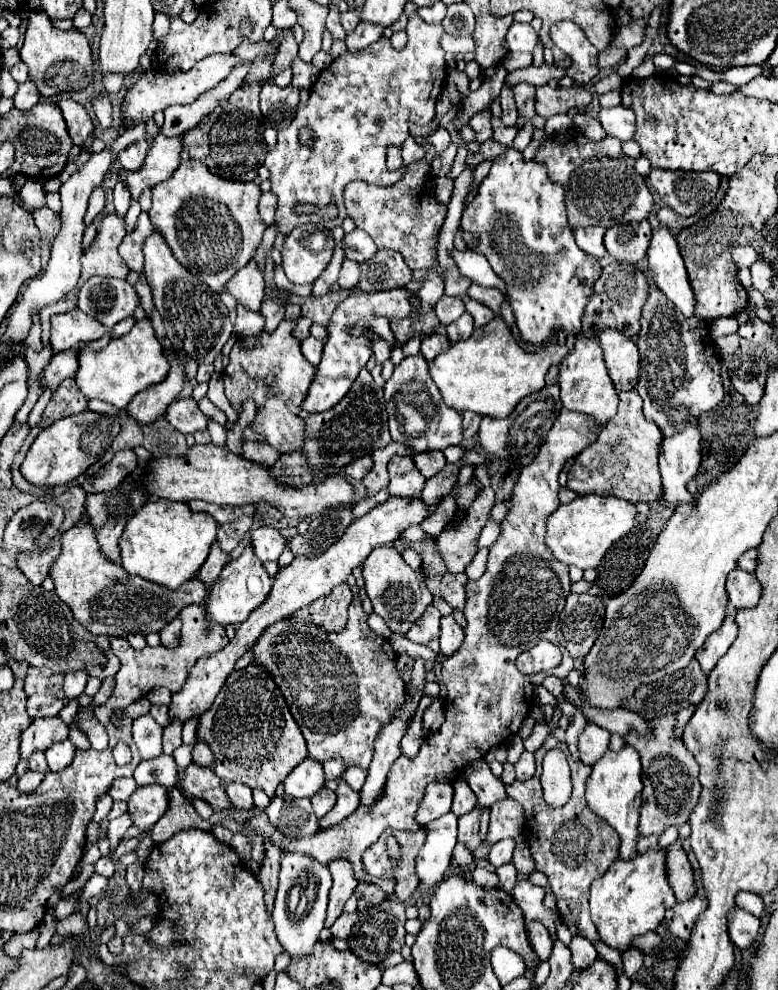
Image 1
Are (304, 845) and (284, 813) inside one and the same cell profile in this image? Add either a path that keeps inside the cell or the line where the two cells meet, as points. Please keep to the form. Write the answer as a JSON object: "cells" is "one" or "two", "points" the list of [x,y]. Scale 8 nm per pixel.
{"cells":"two","points":[[265,812],[268,816],[268,821],[284,837],[287,837],[288,839],[299,839],[302,837],[309,837],[318,833],[320,829]]}

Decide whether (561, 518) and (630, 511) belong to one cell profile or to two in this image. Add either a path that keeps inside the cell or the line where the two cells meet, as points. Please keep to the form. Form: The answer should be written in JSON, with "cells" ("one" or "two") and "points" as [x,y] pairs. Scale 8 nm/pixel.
{"cells":"one","points":[[620,518]]}

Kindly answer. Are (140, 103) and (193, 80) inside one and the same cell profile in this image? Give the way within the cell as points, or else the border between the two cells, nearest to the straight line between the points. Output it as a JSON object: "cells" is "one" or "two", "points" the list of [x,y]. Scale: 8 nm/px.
{"cells":"one","points":[[145,98]]}

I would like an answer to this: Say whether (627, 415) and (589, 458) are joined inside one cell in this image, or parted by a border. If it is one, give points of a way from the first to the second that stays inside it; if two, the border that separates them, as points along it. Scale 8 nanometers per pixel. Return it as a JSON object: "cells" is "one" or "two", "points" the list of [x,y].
{"cells":"one","points":[[607,435]]}

